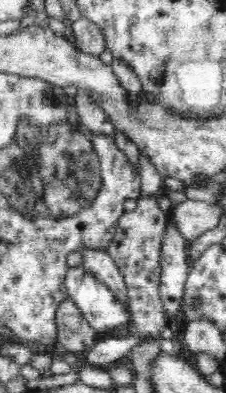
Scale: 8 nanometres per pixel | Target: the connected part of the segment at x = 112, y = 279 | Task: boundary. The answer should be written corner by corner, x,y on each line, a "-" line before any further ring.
87,248
82,249
81,253
83,256
81,267
84,273
93,273
100,282
108,285
108,288
116,295
120,303
124,303
124,307
129,312
126,285
114,259
103,250

